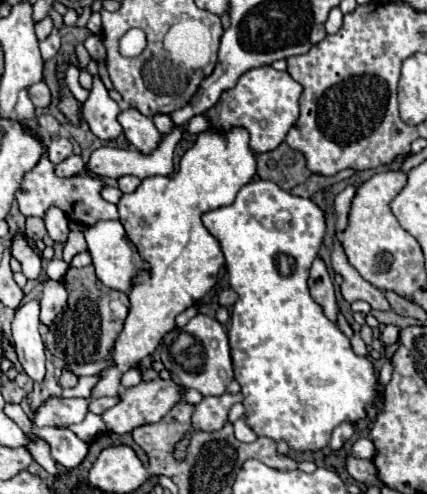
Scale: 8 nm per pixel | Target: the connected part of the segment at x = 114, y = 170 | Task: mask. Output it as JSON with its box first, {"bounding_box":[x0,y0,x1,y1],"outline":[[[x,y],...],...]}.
{"bounding_box":[88,128,186,178],"outline":[[[174,128],[170,134],[166,134],[160,142],[160,146],[150,152],[142,154],[138,150],[120,150],[120,148],[98,148],[92,152],[88,168],[102,178],[120,178],[126,174],[138,176],[138,178],[150,178],[150,176],[170,176],[174,172],[172,152],[174,146],[180,142],[182,132],[186,128]]]}

